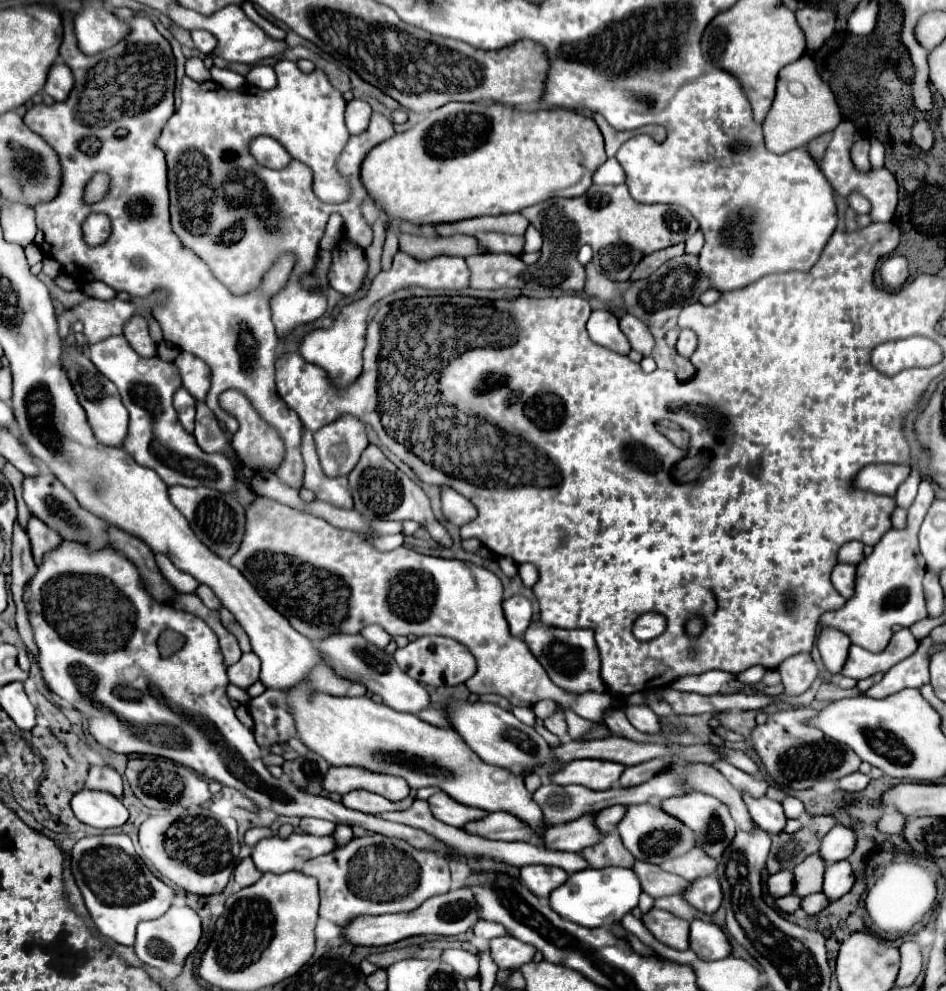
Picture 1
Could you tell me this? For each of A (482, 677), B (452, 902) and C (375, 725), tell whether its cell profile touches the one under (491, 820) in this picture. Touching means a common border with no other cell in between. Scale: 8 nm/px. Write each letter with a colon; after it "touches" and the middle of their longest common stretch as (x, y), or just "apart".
A: apart
B: apart
C: touches (517, 818)

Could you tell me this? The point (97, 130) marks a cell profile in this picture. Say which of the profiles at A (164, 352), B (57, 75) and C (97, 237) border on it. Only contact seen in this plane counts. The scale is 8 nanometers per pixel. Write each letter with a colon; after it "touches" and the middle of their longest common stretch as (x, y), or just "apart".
A: touches (172, 344)
B: touches (73, 85)
C: touches (83, 231)

